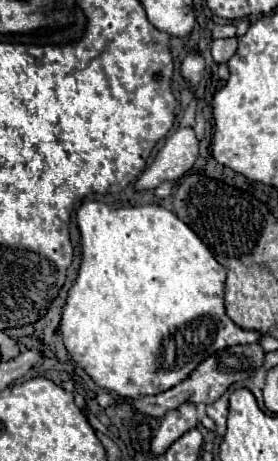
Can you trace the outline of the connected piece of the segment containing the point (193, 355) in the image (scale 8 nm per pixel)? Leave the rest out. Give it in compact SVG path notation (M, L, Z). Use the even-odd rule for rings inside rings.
M90 200L84 202L78 212L76 212L76 222L80 228L80 236L82 238L82 264L78 270L78 276L74 280L74 284L68 290L66 296L66 304L62 308L62 320L60 320L60 334L64 340L64 346L68 350L68 354L72 356L72 360L76 364L80 364L86 374L104 390L108 392L116 392L122 398L134 398L140 400L148 394L160 394L170 390L172 386L180 384L182 380L186 380L196 366L206 360L208 356L212 356L214 352L234 346L234 344L252 344L252 342L260 342L262 334L260 332L248 332L238 328L232 320L227 316L224 305L224 287L226 281L226 268L220 266L212 252L204 246L204 242L170 210L166 210L160 204L144 204L140 206L128 206L128 208L114 208L113 206L98 200Z

